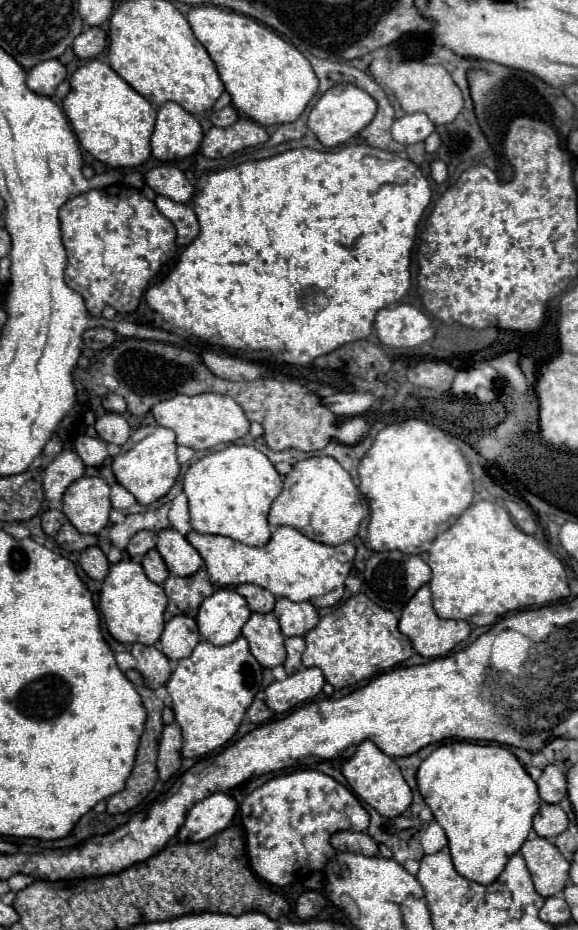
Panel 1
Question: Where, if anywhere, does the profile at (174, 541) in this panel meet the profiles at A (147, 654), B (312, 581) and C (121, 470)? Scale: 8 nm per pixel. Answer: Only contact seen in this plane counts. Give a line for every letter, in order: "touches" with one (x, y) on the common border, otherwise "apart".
A: apart
B: touches (196, 550)
C: apart

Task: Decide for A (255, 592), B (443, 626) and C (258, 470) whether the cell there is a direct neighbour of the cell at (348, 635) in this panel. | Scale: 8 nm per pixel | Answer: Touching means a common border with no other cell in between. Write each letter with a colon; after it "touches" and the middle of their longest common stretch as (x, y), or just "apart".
A: apart
B: touches (405, 634)
C: apart

